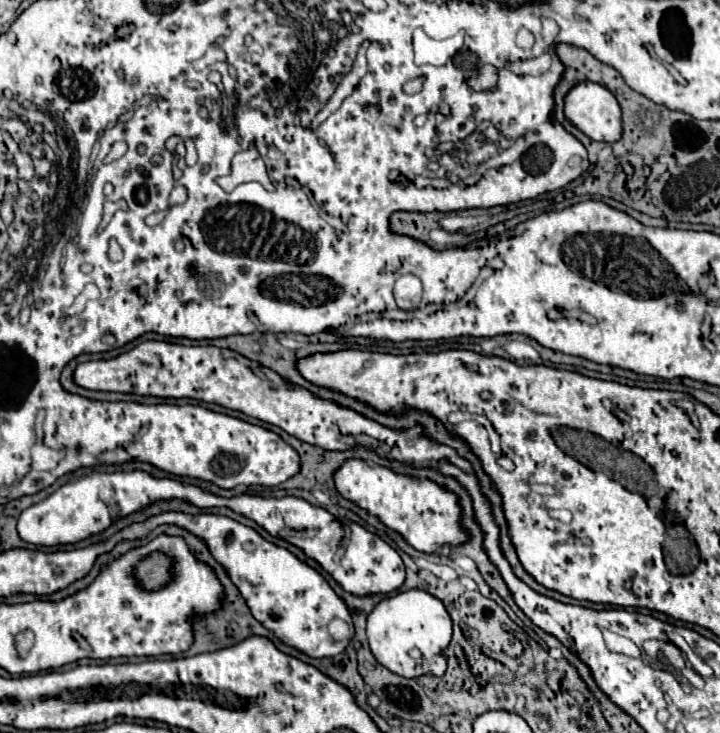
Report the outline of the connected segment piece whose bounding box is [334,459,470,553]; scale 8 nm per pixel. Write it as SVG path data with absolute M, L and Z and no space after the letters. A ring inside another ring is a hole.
M346 459L342 467L334 471L334 483L344 499L378 517L416 551L436 553L442 547L458 547L470 541L470 533L460 523L462 507L458 497L432 479L402 475L382 465L368 465L362 459Z

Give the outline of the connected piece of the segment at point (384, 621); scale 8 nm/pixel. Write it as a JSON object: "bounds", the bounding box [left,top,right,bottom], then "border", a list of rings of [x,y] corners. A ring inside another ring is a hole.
{"bounds":[366,591,452,679],"border":[[[400,591],[374,605],[367,617],[366,637],[376,661],[392,673],[406,679],[422,675],[442,677],[448,665],[444,651],[452,641],[452,619],[442,601],[428,591]]]}

